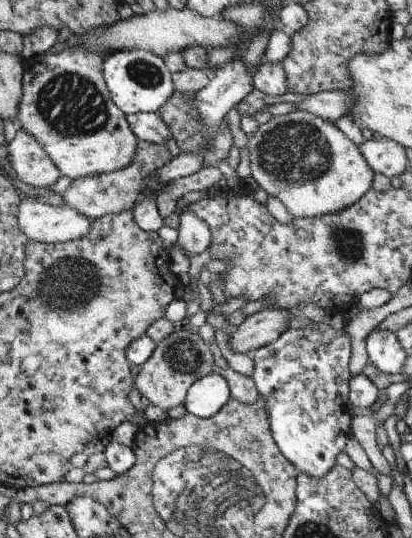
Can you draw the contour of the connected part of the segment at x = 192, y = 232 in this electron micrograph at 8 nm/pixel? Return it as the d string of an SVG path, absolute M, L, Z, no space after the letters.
M188 203L182 206L178 212L179 224L177 230L177 243L180 250L184 250L184 254L188 258L192 258L194 254L204 252L211 241L211 234L205 222L202 222L190 208Z

